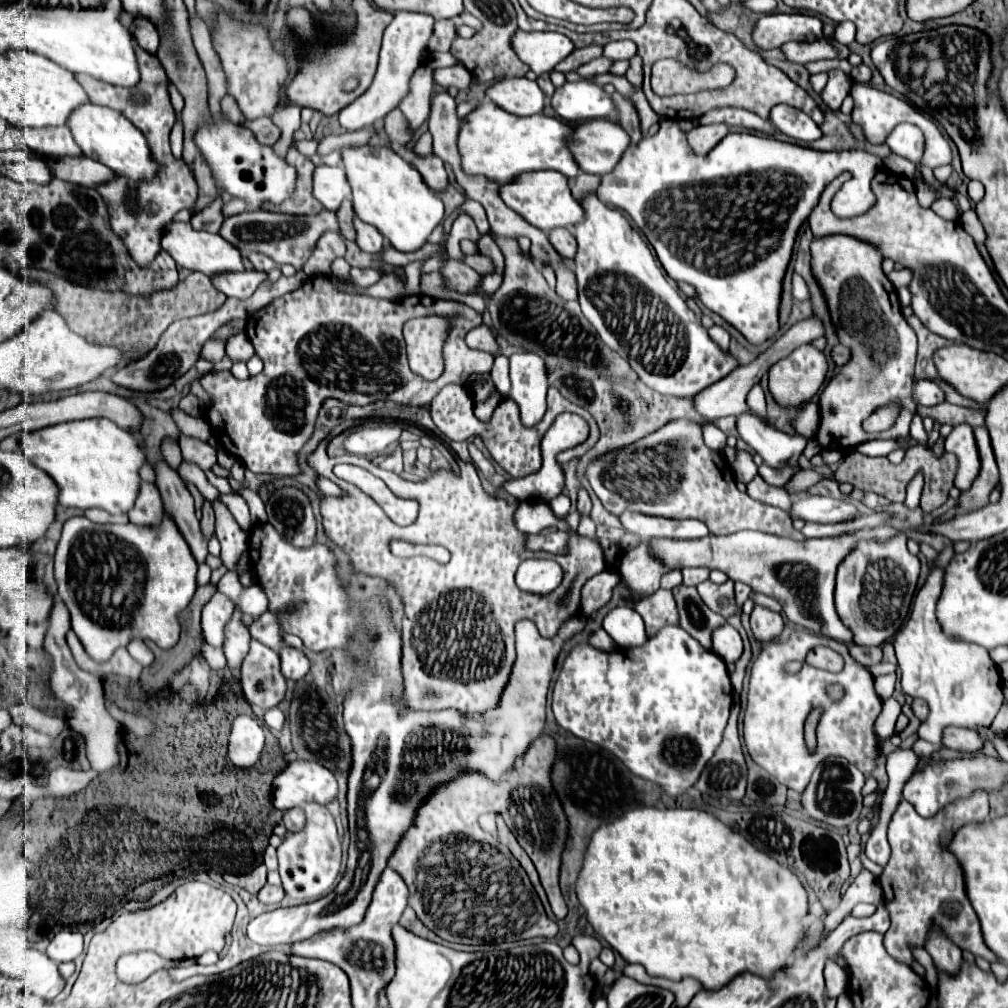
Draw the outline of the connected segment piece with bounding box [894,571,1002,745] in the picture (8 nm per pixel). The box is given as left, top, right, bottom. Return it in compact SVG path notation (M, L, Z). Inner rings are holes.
M934 571L926 585L918 591L912 613L908 623L902 627L902 631L894 637L894 647L896 647L896 657L898 657L898 669L902 673L902 689L910 697L920 697L928 703L930 715L928 719L920 725L918 735L930 743L942 745L942 729L948 725L954 727L977 727L991 725L1000 705L1002 705L1002 677L996 667L996 663L990 659L988 649L976 643L968 641L952 641L942 633L940 623L936 621L936 601L942 593L942 575L944 571Z

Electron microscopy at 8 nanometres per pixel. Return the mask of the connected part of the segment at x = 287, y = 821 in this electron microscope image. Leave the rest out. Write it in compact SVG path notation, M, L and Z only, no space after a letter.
M294 807L294 809L290 809L290 811L284 811L282 821L284 821L284 825L286 825L286 829L288 829L290 833L300 831L300 829L304 827L304 811L302 811L300 807Z

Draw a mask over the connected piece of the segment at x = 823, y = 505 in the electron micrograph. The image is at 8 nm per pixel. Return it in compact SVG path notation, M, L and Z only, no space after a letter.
M802 495L792 505L792 517L800 517L812 523L844 523L858 515L858 509L846 501L822 497L822 495Z

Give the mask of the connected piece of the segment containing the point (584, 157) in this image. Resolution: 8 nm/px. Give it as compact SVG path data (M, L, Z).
M610 119L582 121L570 135L570 153L584 173L610 173L628 145L628 133Z

